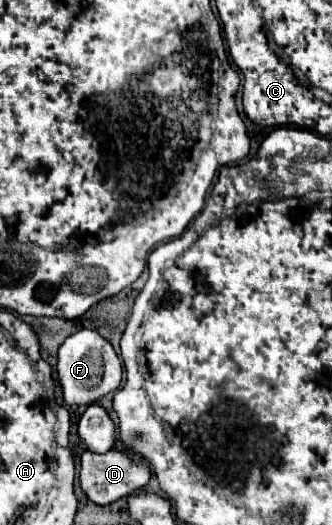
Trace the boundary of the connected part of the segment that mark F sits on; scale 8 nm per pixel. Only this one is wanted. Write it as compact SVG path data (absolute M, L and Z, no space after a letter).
M81 329L69 335L59 347L57 377L63 389L65 405L91 405L121 385L123 365L109 341L105 341L97 331Z

